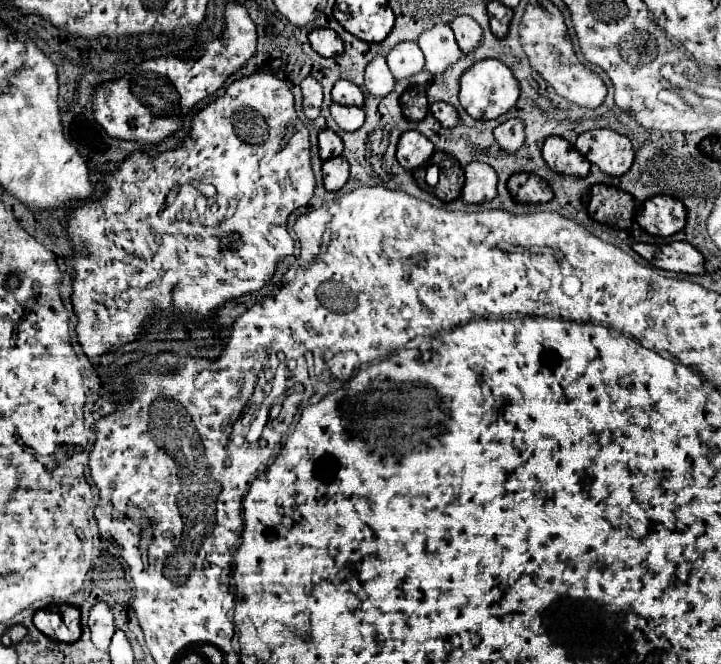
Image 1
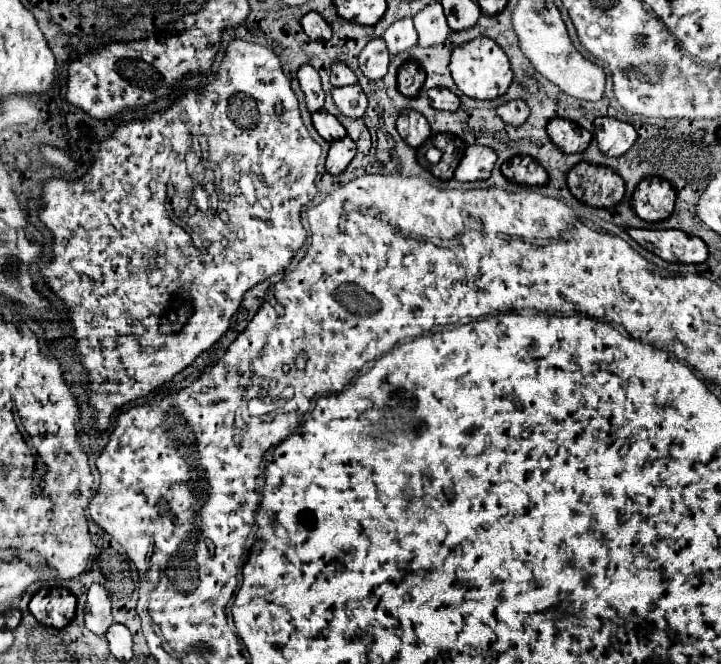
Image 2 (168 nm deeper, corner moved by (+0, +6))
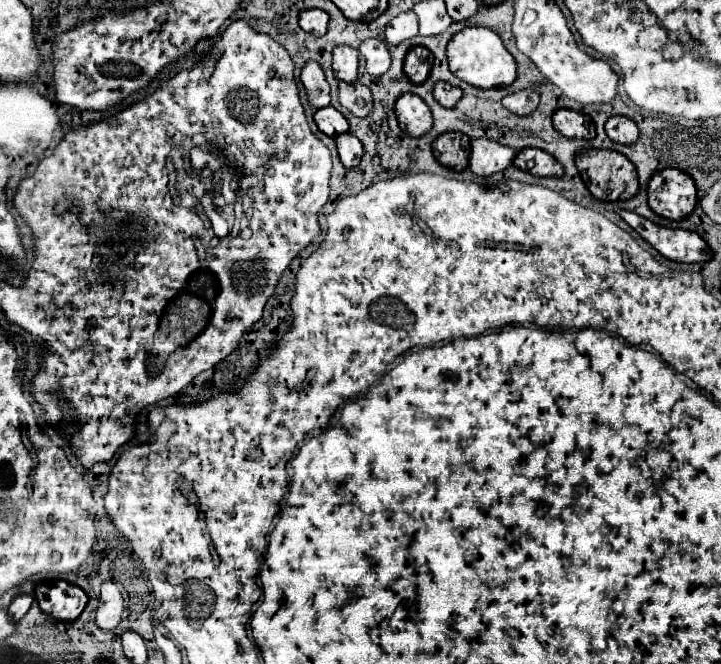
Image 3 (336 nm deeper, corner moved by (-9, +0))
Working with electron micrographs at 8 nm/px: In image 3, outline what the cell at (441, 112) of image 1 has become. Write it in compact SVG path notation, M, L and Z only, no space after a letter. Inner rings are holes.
M437 82L433 88L433 96L441 106L453 108L459 102L459 98L463 96L463 92L461 92L461 88L451 86L449 82Z

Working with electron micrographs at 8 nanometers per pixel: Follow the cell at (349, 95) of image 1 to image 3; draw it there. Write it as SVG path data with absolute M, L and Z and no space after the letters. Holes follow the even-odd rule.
M339 46L333 50L333 74L337 80L357 80L357 50L351 46Z

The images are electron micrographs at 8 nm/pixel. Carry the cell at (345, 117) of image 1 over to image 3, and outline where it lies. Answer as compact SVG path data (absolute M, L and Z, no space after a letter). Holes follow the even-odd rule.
M339 82L339 102L359 118L365 118L373 110L371 92L361 82Z

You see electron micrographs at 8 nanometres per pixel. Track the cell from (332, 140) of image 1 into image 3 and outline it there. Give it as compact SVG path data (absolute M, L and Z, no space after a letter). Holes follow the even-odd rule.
M327 106L327 108L319 108L315 114L313 114L313 120L315 124L319 126L319 130L327 136L337 136L341 132L347 132L349 130L349 124L345 120L345 116L341 112L337 112L333 106Z

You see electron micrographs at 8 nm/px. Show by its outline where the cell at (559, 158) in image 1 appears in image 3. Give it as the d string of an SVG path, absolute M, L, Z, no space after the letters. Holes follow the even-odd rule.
M555 110L553 126L555 126L555 130L559 130L561 134L565 134L569 138L587 138L589 140L595 136L593 120L587 114L575 112L575 110Z

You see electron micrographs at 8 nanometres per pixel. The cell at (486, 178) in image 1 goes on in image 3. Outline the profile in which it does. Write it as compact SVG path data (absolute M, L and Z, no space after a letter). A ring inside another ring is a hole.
M473 140L469 154L469 170L477 176L503 172L515 158L515 150L493 140Z

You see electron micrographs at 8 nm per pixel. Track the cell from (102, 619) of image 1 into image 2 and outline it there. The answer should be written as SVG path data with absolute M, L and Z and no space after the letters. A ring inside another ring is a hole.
M92 584L88 590L84 618L86 618L88 630L92 630L98 636L104 636L106 630L114 624L112 612L110 612L110 598L100 584Z

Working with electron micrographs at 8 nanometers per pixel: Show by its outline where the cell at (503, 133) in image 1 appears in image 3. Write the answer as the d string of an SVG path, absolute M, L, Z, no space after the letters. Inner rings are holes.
M519 90L515 94L507 94L501 102L503 102L505 108L515 112L517 116L527 116L527 114L531 114L537 108L539 94L531 92L531 90Z

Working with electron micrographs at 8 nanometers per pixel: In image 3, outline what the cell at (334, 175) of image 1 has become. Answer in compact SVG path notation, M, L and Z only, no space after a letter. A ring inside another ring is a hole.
M345 132L345 134L335 136L335 144L337 144L339 158L341 158L345 168L353 168L353 166L357 166L361 162L363 146L361 146L361 142L353 134Z

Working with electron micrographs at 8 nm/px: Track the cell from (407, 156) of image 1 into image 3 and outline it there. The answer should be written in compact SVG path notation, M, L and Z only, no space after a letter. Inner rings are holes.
M403 94L395 102L395 116L399 126L409 136L423 136L433 126L433 116L429 106L415 94Z

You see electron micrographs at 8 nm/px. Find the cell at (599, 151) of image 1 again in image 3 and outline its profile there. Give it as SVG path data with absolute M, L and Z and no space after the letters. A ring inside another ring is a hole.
M611 116L605 122L607 136L619 144L633 144L639 138L637 124L627 116Z

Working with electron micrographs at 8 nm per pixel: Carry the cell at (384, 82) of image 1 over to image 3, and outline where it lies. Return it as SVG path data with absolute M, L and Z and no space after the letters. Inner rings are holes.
M377 38L363 40L361 46L359 46L359 52L365 56L367 72L371 76L383 76L389 70L391 54L389 54L387 46L381 40L377 40Z

